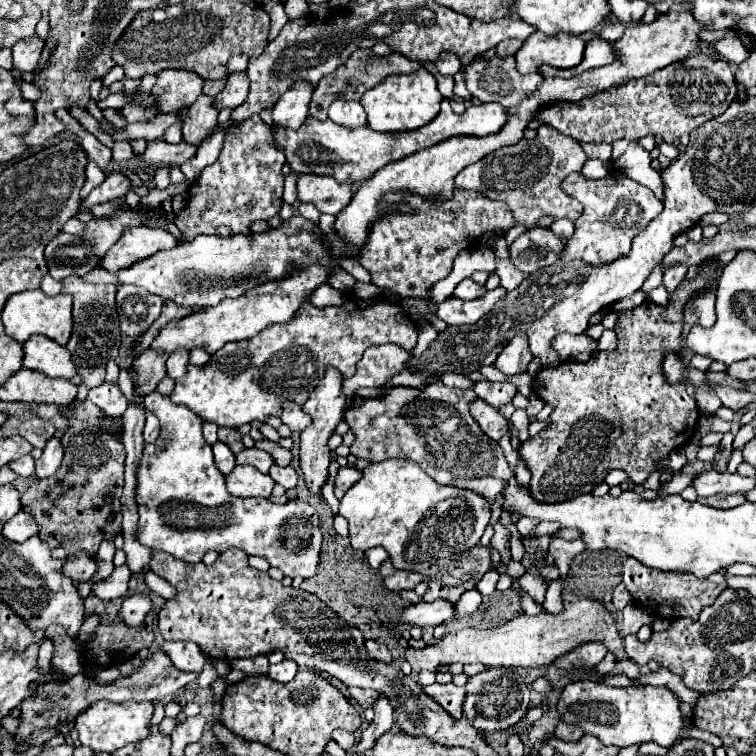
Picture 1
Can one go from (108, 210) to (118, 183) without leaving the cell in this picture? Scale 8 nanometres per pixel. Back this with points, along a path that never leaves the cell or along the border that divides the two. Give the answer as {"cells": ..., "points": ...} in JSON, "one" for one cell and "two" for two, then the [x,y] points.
{"cells":"two","points":[[88,212],[90,208],[92,208],[92,206],[96,204],[106,203],[117,198],[123,200]]}

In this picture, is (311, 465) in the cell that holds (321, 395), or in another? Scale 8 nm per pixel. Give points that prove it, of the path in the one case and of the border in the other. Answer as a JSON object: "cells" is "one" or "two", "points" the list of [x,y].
{"cells":"one","points":[[331,423]]}

